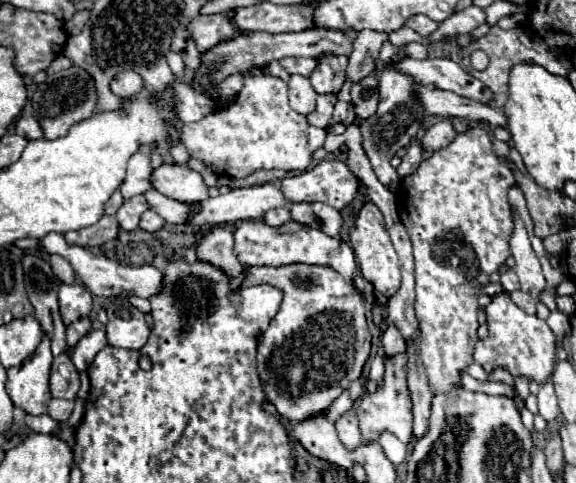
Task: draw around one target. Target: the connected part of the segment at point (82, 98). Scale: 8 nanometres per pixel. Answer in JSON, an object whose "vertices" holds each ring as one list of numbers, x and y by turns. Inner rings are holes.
{"vertices":[[70,66,68,70,60,70,56,74,50,74,42,84,38,84,34,96,32,96,32,108,34,116,38,118,44,136,48,140,60,138,68,134,68,128,80,120,86,120,96,110,96,86,92,76,80,68]]}

